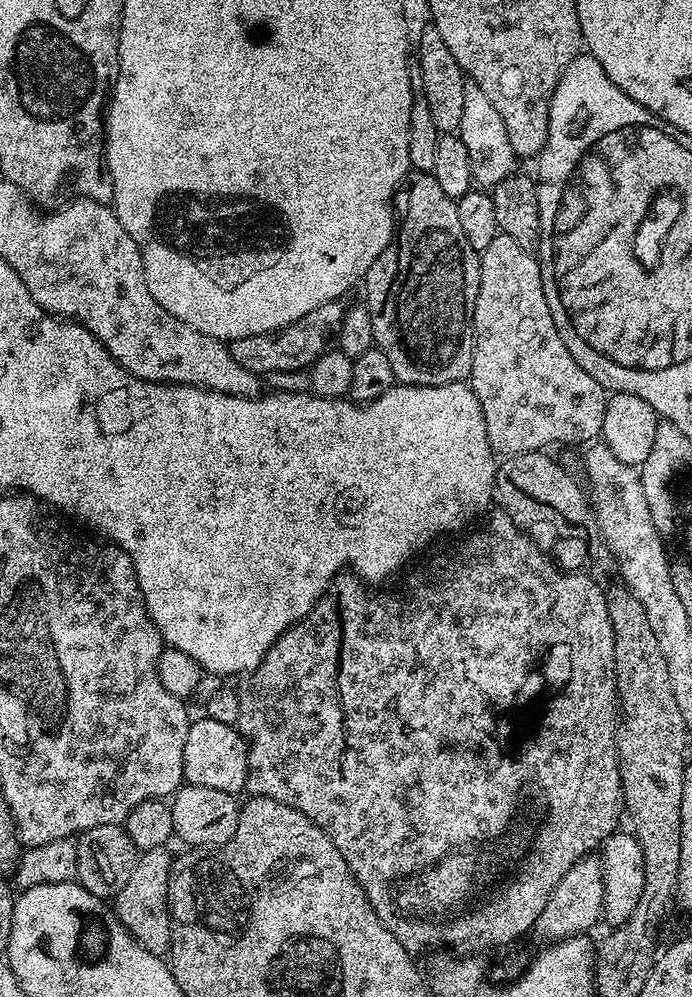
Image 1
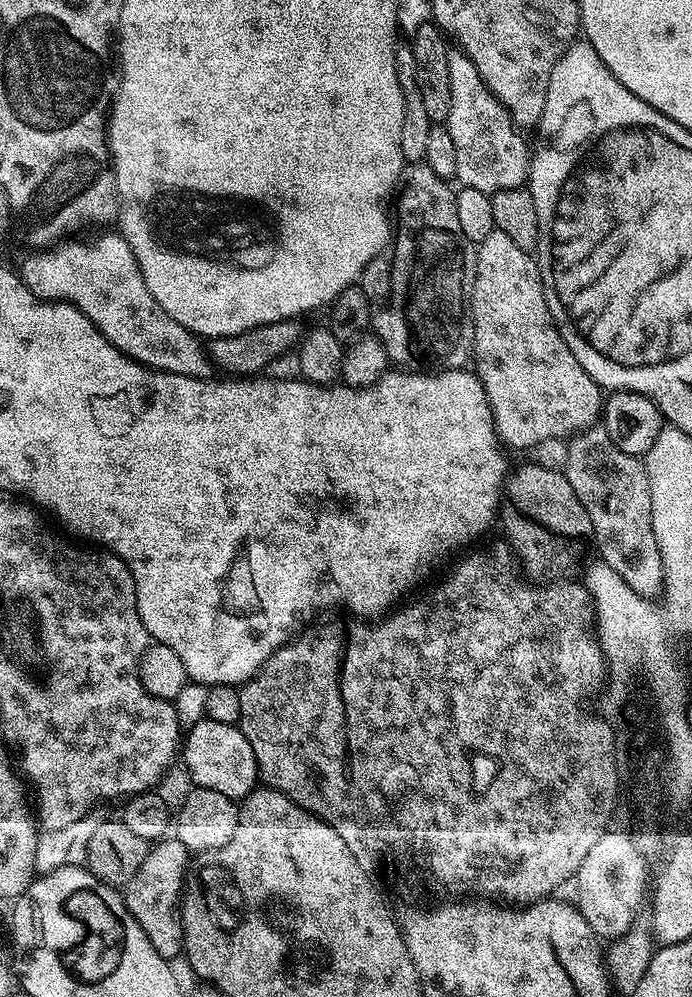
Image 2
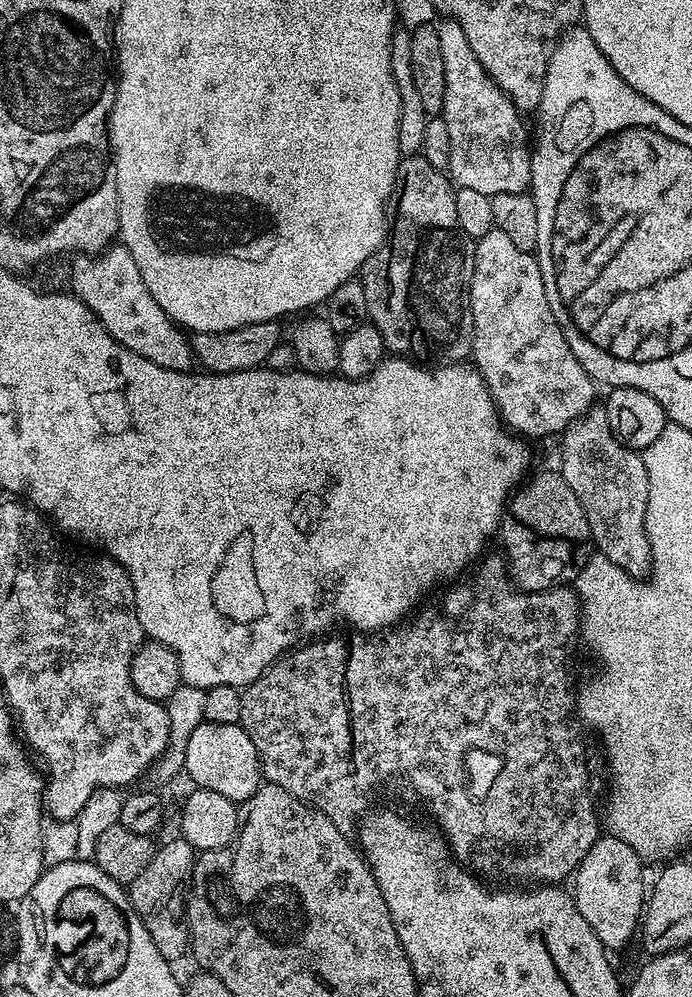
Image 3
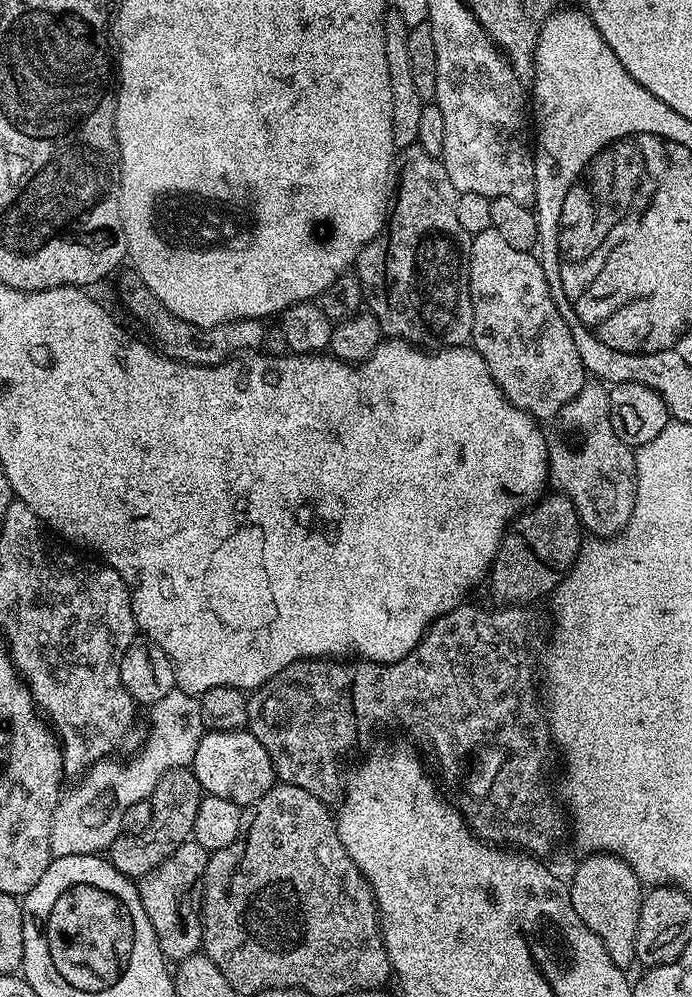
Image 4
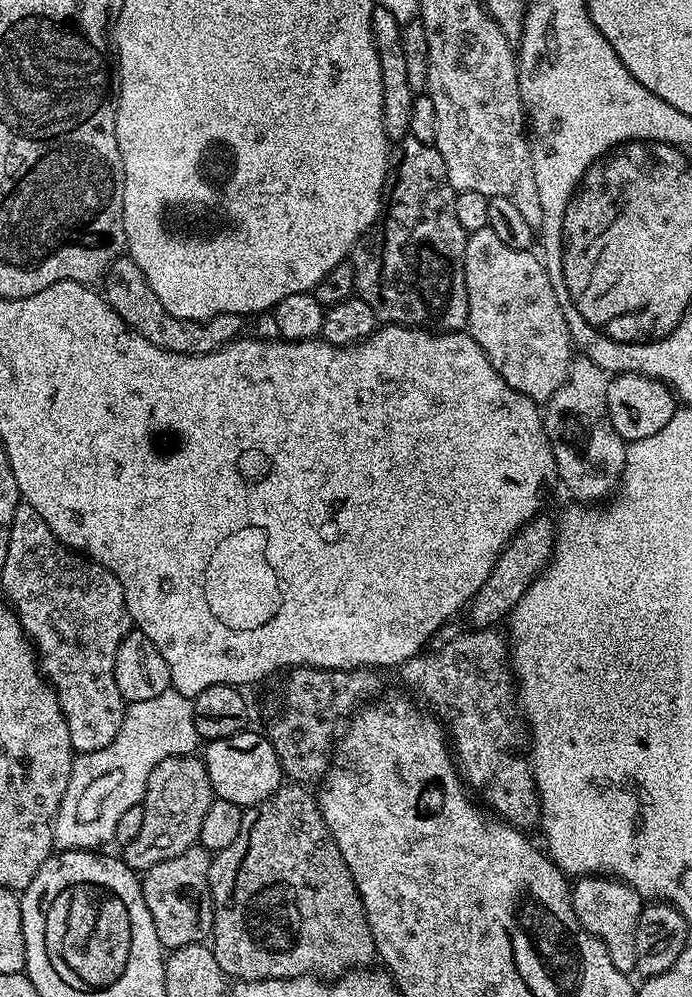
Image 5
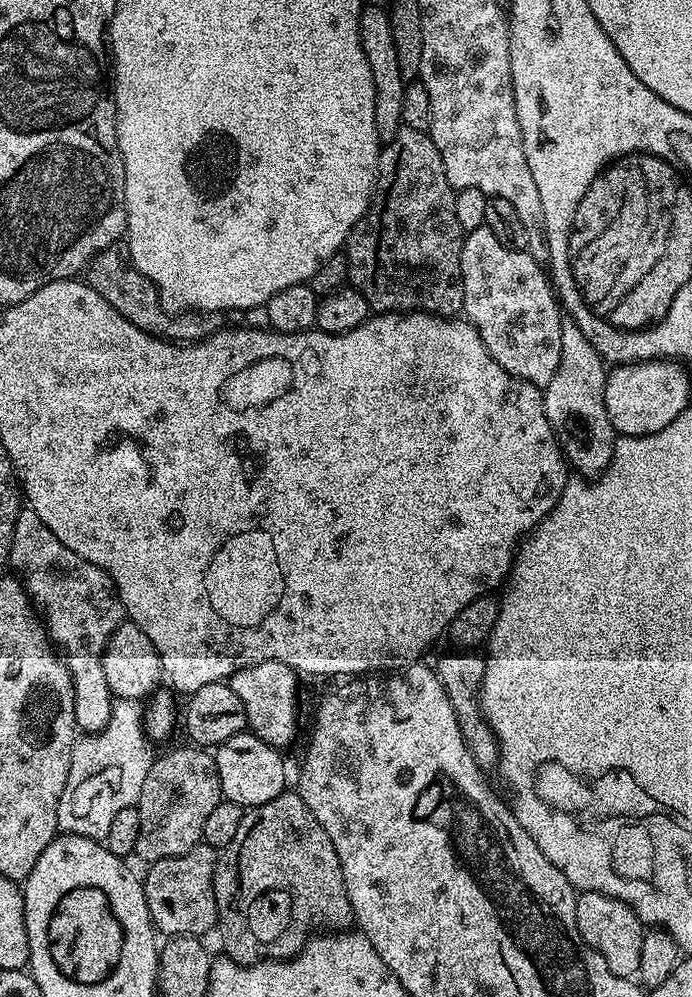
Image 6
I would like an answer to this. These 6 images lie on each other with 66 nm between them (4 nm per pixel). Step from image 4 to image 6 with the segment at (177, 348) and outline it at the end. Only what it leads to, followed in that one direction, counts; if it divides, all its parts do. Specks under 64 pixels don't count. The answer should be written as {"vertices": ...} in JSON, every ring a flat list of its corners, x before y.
{"vertices":[[120,246,102,250,92,259,86,272,86,283,98,290,98,294,102,294,102,298,106,298,106,302,110,302,110,306,122,314,122,318,138,326,138,330,159,336,161,340,199,342,221,331,226,324,226,316,222,312,167,312,160,304,160,296,154,285,132,265,127,251]]}

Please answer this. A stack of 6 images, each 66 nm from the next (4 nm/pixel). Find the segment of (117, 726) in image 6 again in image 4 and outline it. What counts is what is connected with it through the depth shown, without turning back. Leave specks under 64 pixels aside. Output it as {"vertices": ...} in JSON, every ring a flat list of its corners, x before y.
{"vertices":[[173,690,170,694,166,694,166,698,162,698,162,702,151,705,147,712,148,720,152,723,152,733,149,734,144,749,129,764,119,764,116,758,100,760,79,777,80,785,73,792,63,793,60,805,54,810,50,826,50,850,53,857,74,854,95,856,111,848,114,841,122,834,124,826,122,814,126,814,126,806,134,806,134,802,149,799,160,779,172,769,188,768,191,765,194,750,198,750,198,742,206,731,202,722,202,706,199,699,185,692]]}

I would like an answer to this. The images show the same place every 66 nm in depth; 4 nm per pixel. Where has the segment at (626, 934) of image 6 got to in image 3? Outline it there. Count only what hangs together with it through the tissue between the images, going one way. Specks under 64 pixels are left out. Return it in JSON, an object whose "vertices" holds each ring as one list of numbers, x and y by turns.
{"vertices":[[604,834,576,867,574,873,576,909,578,914,582,914,582,918,586,918,586,922,590,922,590,930,594,930,594,934,603,942,605,949,626,947,631,942,632,935,635,932,637,935,641,927,642,913,646,903,646,884,644,888,644,872,640,869,640,864,642,865,641,856,630,845,614,835]]}

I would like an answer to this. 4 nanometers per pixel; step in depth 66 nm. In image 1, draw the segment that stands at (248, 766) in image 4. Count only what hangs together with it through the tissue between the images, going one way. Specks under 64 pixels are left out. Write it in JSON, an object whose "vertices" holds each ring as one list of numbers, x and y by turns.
{"vertices":[[193,719,188,725,182,754,184,780,198,786,210,786,210,790,239,793,239,788,241,791,248,780,248,746,244,737,231,724,199,719]]}

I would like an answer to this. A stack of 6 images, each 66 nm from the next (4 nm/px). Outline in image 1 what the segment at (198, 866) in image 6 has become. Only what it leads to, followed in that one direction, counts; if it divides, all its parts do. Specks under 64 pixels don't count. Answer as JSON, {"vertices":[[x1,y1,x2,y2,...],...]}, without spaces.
{"vertices":[[167,847,155,848,149,852,140,852,136,857,134,870,130,870,130,878,126,881,126,886,118,890,114,897,114,911,118,919,122,922,124,929,140,943,143,948,150,950,150,954,163,957,167,953,172,941,172,920,168,917,168,879,172,873,173,853,168,853]]}

